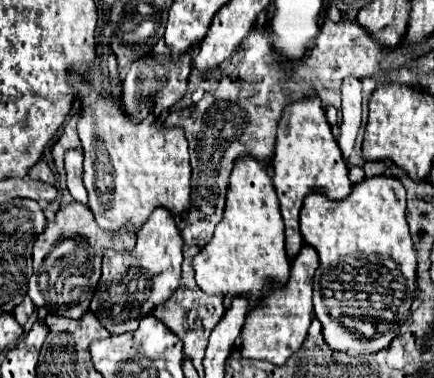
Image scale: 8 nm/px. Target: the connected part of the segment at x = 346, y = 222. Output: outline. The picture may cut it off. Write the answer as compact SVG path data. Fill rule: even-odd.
M366 176L362 182L352 186L352 192L344 200L330 200L328 196L322 196L322 192L306 196L300 210L300 232L304 236L304 242L314 246L320 256L318 272L330 272L330 268L338 268L338 264L346 264L346 260L354 260L354 256L382 256L382 260L394 260L394 264L398 264L398 272L406 276L406 284L414 284L416 254L404 212L406 212L406 190L398 178Z

